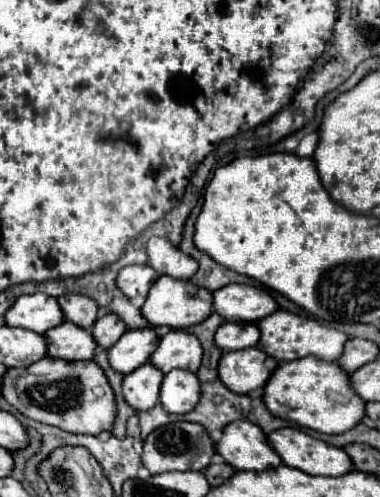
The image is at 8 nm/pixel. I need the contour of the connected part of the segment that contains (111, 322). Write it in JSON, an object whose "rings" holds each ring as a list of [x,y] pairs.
{"rings":[[[107,314],[107,316],[99,318],[95,322],[95,326],[91,328],[91,336],[95,338],[95,344],[105,350],[111,348],[123,332],[125,332],[125,324],[115,314]]]}

